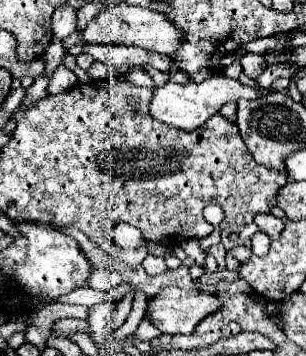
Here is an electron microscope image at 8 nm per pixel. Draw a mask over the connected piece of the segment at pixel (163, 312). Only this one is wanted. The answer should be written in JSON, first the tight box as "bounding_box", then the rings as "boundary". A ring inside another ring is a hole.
{"bounding_box":[146,286,222,334],"boundary":[[[168,286],[148,302],[146,312],[164,334],[192,334],[204,318],[220,308],[222,300],[214,294]]]}

